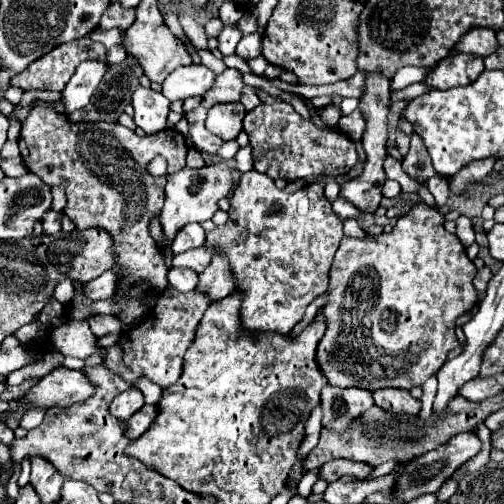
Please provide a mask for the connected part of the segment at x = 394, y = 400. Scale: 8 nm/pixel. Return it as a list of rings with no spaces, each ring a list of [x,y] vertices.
[[[381,388],[373,392],[373,400],[379,408],[387,412],[419,412],[421,402],[415,400],[409,390],[399,390],[399,388]]]

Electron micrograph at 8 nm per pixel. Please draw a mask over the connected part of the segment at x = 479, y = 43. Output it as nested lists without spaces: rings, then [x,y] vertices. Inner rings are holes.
[[[475,28],[475,30],[469,30],[459,40],[459,44],[455,44],[455,48],[459,52],[485,58],[497,50],[497,38],[495,38],[495,32],[491,28]]]

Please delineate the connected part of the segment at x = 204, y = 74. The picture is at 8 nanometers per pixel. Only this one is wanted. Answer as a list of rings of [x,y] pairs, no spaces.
[[[191,64],[173,70],[161,84],[161,94],[169,98],[171,102],[175,100],[185,100],[191,96],[203,96],[207,88],[211,88],[215,80],[215,74],[203,66],[203,64]]]

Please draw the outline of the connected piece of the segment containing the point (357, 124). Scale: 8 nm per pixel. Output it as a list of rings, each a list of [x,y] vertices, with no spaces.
[[[355,110],[353,114],[345,116],[339,120],[339,128],[351,138],[351,140],[359,140],[361,134],[363,134],[363,126],[365,126],[365,120],[361,116],[359,110]]]

